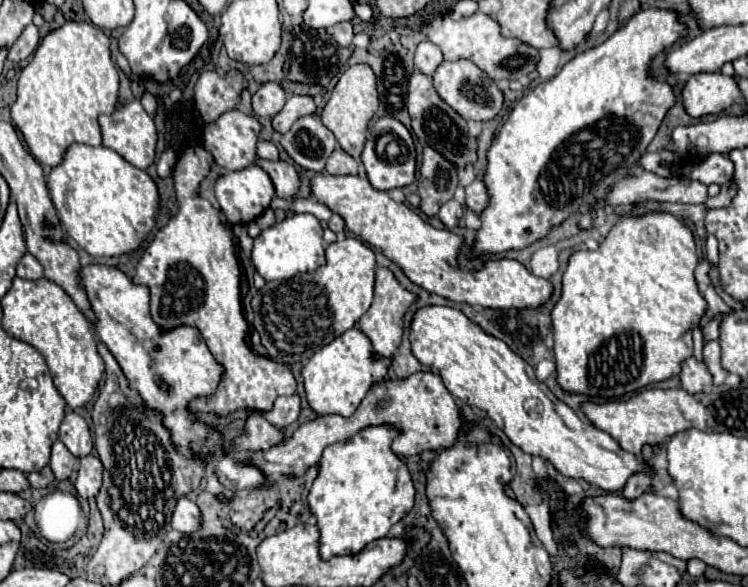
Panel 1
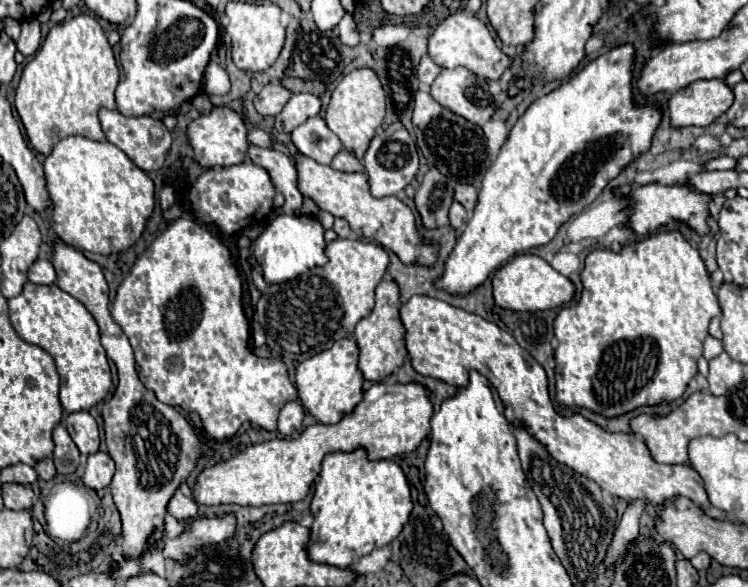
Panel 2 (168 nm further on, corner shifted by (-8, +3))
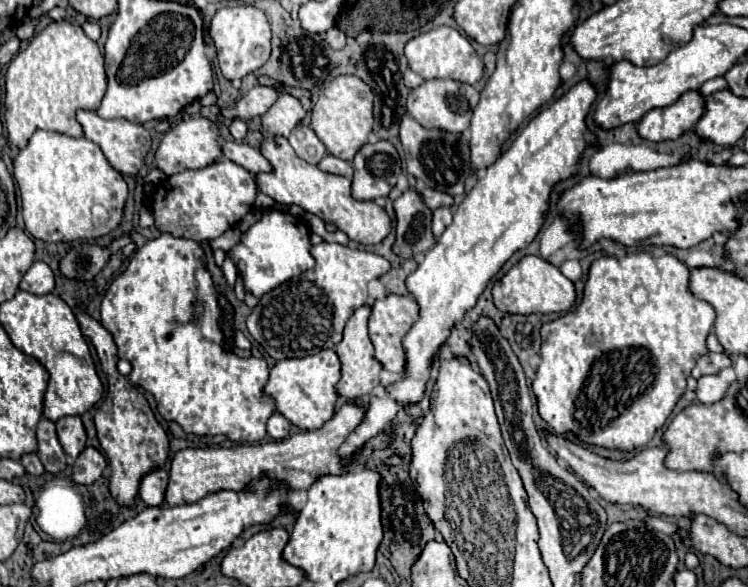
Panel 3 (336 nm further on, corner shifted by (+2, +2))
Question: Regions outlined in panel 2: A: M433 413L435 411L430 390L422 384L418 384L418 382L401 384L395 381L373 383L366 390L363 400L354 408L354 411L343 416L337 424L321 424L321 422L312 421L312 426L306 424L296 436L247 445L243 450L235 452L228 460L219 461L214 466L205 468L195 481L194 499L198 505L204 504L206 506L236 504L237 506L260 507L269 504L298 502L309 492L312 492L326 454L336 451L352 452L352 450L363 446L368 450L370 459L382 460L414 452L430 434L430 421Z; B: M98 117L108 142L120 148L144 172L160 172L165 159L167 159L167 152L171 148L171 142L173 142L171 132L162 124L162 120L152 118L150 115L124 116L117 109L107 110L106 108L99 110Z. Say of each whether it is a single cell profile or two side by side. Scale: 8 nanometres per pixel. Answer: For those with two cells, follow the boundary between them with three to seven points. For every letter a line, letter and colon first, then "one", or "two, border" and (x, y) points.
A: one
B: one

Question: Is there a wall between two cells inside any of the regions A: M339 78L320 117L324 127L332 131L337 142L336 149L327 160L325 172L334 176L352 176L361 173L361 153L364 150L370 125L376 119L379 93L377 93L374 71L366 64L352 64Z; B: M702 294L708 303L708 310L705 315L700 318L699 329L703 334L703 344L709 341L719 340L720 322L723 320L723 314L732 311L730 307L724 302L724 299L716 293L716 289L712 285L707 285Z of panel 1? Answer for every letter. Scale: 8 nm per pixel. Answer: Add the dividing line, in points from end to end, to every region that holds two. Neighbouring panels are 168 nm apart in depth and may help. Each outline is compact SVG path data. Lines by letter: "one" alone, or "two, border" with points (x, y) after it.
A: two, border (337, 146), (345, 150), (359, 163)
B: two, border (722, 314), (716, 315), (703, 330)

